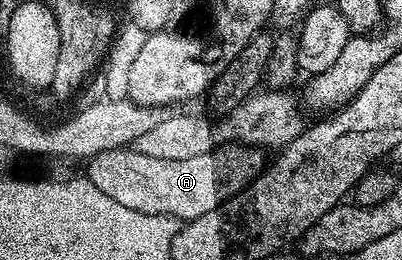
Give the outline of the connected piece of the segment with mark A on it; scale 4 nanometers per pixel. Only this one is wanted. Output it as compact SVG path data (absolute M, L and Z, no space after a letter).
M220 144L215 150L190 156L190 160L158 160L142 156L134 148L103 150L87 159L87 181L93 182L98 192L118 200L126 208L143 214L169 214L177 220L206 216L244 189L266 165L265 151L243 144Z

